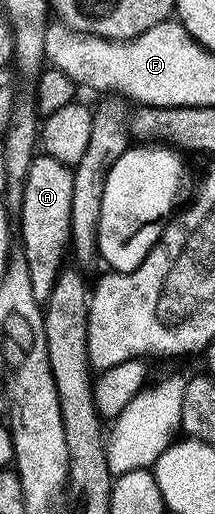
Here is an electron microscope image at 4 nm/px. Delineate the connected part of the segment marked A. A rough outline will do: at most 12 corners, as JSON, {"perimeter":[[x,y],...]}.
{"perimeter":[[39,154],[17,232],[46,298],[71,242],[73,171]]}

